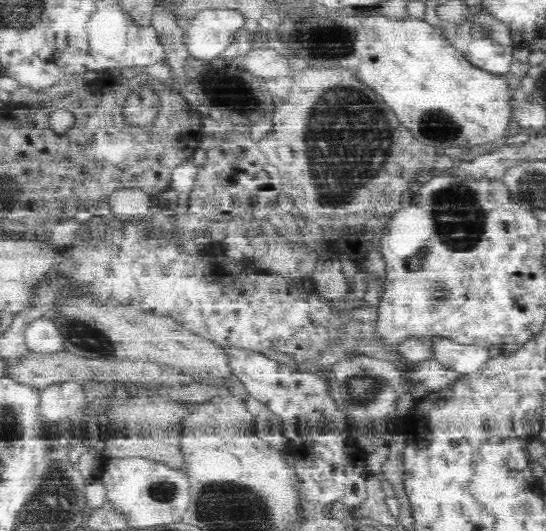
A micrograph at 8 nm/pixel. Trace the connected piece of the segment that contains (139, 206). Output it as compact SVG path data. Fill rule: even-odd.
M138 188L113 189L114 192L108 196L108 206L116 218L130 220L132 214L150 214L150 198L148 194L142 194Z

